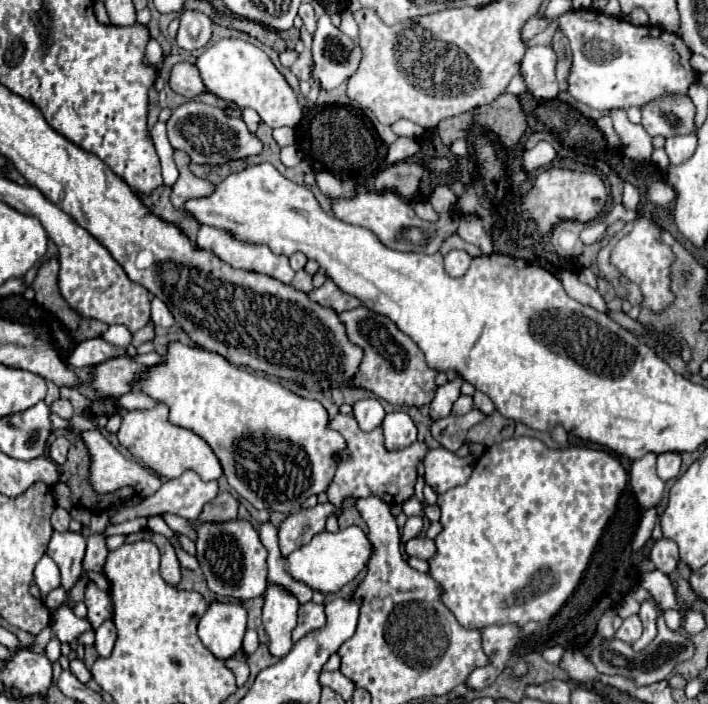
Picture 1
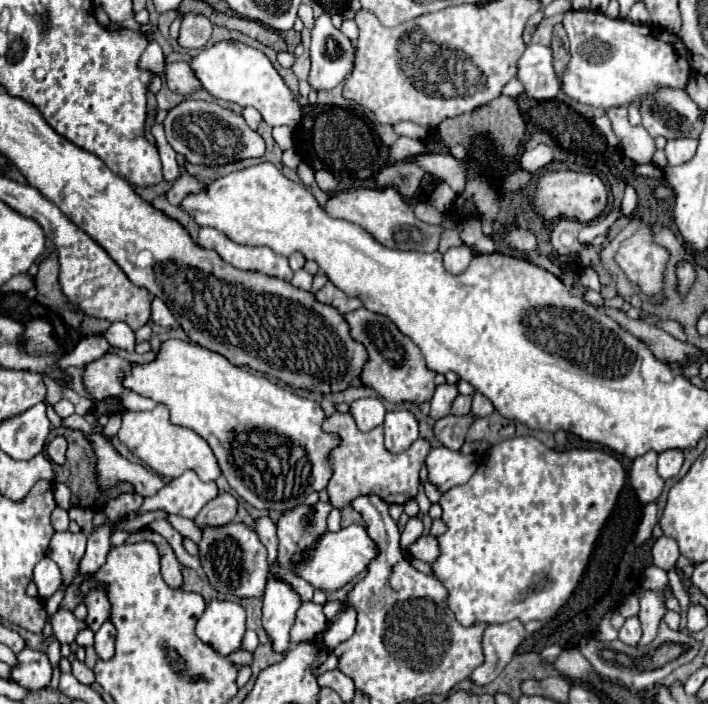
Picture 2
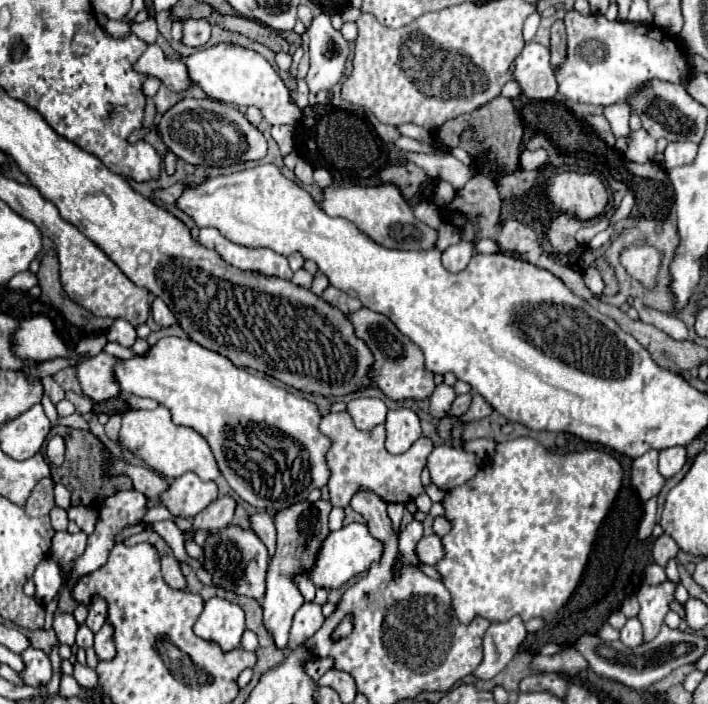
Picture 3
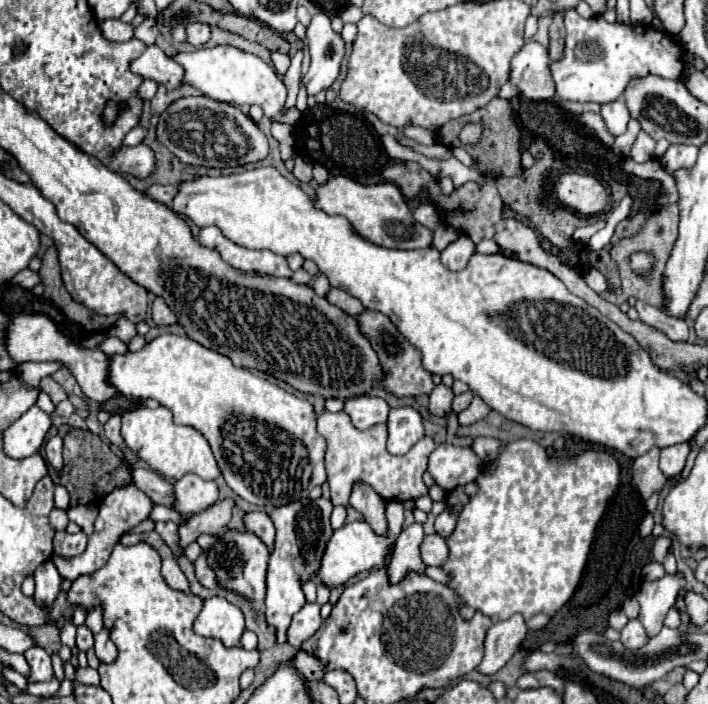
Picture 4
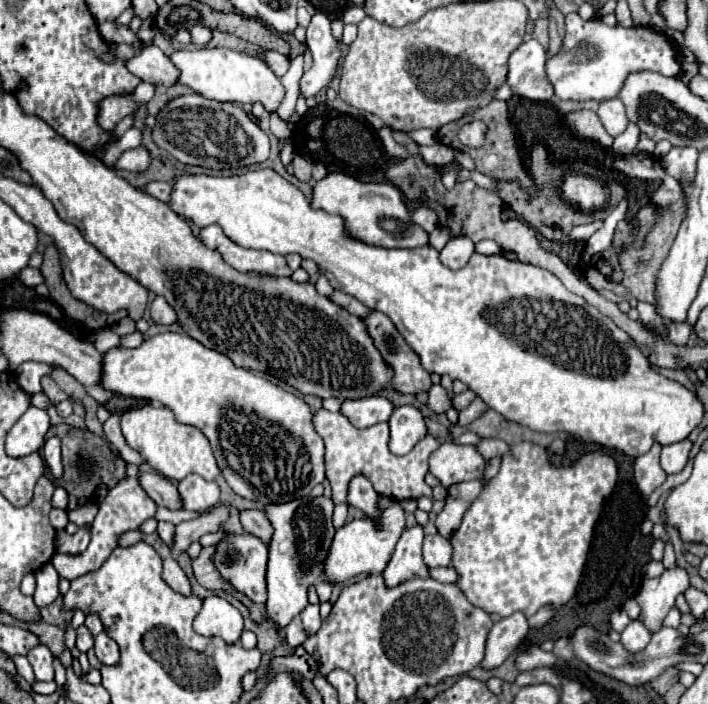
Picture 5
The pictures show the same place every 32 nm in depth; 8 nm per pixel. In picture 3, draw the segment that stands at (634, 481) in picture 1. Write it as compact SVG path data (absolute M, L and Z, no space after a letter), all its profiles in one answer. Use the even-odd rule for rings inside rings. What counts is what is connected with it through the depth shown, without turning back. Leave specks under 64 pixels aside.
M650 450L632 462L630 480L640 500L650 500L660 494L664 486L664 478L658 472L658 452L656 450Z

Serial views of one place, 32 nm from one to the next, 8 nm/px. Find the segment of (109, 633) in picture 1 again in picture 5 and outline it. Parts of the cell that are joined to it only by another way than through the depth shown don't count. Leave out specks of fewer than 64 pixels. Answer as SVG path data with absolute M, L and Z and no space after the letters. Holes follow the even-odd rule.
M104 630L96 636L94 650L96 650L96 656L102 664L118 664L118 660L120 660L118 644L112 638L108 638L108 634Z

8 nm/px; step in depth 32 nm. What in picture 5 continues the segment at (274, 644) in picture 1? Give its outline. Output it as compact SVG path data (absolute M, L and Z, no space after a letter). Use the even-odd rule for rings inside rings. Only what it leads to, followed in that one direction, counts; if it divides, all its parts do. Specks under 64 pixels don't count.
M302 498L286 504L274 504L266 510L268 520L274 526L274 536L270 542L268 556L268 600L266 600L266 616L270 622L278 624L282 630L290 624L290 620L304 610L308 604L306 588L322 580L324 560L328 556L328 548L334 536L332 528L332 500L318 498Z

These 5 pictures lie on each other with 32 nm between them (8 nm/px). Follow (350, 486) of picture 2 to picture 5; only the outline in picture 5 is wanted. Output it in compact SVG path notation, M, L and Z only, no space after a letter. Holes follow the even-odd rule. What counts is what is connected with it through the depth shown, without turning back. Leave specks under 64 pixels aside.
M320 410L314 414L314 428L316 432L324 438L326 444L326 478L332 486L332 502L334 504L346 504L348 496L348 484L352 476L366 476L374 490L380 496L392 498L392 500L418 500L422 496L432 496L432 488L426 486L424 476L428 472L428 456L440 446L440 442L432 436L422 438L416 448L412 448L404 456L394 456L388 450L388 438L390 438L390 428L386 422L374 424L366 430L358 430L356 426L350 424L350 420L342 412L328 412Z

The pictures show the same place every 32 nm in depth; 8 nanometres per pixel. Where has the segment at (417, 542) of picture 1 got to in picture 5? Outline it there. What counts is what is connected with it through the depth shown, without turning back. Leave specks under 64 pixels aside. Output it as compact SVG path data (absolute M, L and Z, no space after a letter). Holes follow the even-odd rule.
M434 534L434 536L426 536L424 538L424 546L422 546L422 556L426 566L434 568L434 566L448 566L450 558L452 558L452 546L448 542L448 538Z

